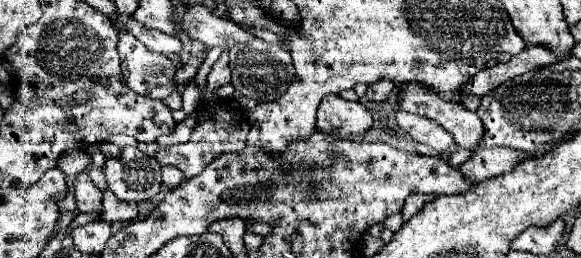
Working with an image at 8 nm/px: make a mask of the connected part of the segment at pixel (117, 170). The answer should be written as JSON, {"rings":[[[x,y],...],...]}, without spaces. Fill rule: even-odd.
{"rings":[[[132,146],[122,148],[116,158],[106,158],[102,168],[108,188],[116,194],[116,198],[128,202],[154,198],[162,186],[160,170],[162,168],[154,158],[144,156]]]}

